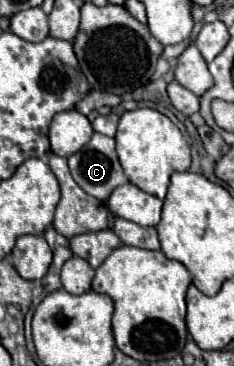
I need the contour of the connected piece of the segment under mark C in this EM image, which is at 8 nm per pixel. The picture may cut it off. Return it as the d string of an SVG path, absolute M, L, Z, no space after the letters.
M93 133L91 141L69 157L69 169L75 183L103 203L109 199L113 189L129 181L119 165L115 141L101 133Z

